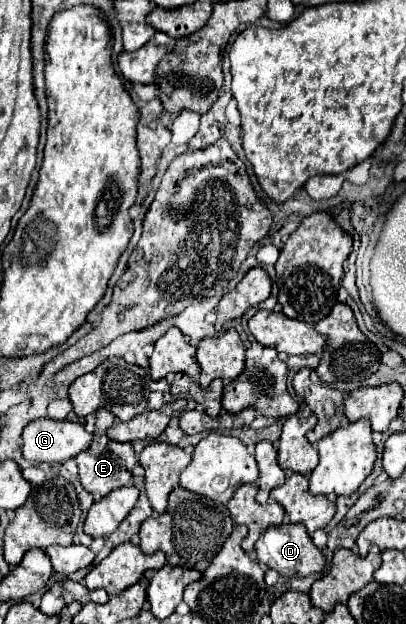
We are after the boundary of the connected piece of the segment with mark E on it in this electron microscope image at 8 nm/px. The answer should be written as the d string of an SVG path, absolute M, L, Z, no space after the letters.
M99 408L95 412L97 416L97 422L95 422L95 432L93 432L93 442L91 446L85 450L85 452L79 452L75 456L75 462L79 466L79 480L81 480L81 486L89 492L89 494L95 494L95 496L107 496L109 492L117 490L117 488L123 488L131 482L131 470L133 466L137 464L137 458L135 458L135 450L133 450L133 444L125 444L125 442L115 442L107 436L107 428L111 426L113 422L113 414L105 408Z

